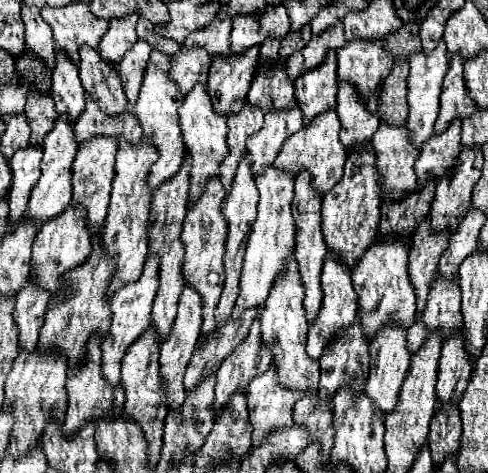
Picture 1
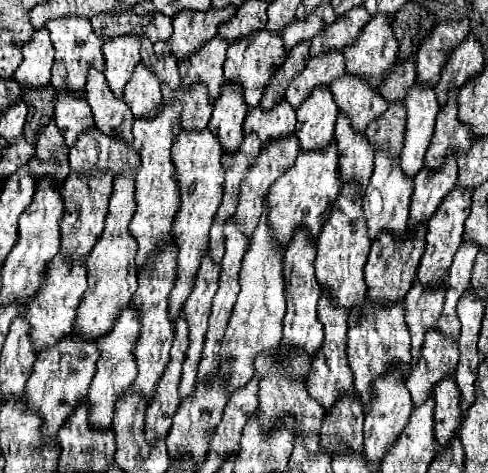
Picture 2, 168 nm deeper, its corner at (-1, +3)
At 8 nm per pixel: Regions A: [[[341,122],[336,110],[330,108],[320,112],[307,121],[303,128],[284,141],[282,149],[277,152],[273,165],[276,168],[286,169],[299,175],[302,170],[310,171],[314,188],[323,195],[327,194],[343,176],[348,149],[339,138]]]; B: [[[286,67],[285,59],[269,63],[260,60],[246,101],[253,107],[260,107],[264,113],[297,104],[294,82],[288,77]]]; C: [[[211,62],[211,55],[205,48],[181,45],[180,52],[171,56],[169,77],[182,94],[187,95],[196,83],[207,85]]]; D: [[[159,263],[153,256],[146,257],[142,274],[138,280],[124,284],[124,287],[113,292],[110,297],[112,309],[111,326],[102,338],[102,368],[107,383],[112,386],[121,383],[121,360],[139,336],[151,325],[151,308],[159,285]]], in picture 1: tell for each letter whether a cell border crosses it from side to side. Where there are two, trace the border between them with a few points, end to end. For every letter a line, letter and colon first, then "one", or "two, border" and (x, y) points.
A: one
B: one
C: one
D: one

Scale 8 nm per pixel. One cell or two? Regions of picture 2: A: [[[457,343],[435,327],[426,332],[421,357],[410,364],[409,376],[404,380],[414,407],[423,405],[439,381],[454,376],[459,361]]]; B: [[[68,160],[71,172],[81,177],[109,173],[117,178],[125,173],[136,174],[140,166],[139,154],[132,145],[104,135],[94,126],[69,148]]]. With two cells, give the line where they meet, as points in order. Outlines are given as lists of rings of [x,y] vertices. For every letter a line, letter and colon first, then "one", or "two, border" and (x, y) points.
A: one
B: one

